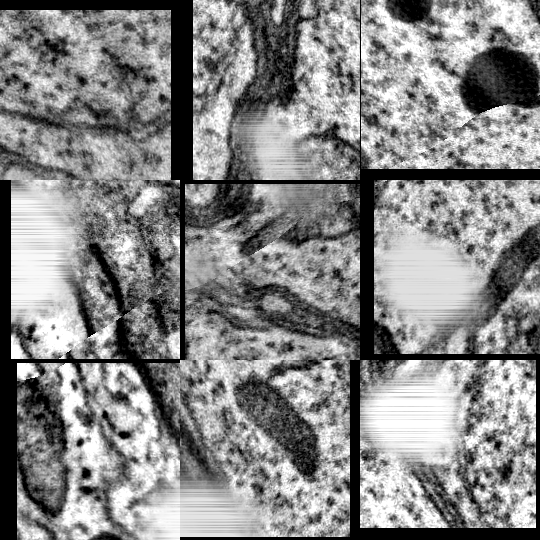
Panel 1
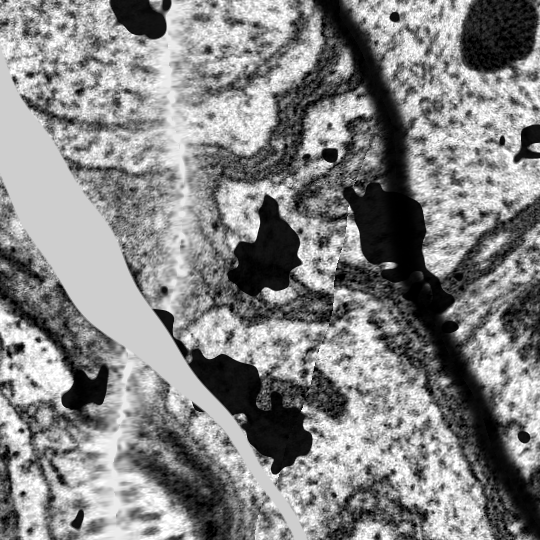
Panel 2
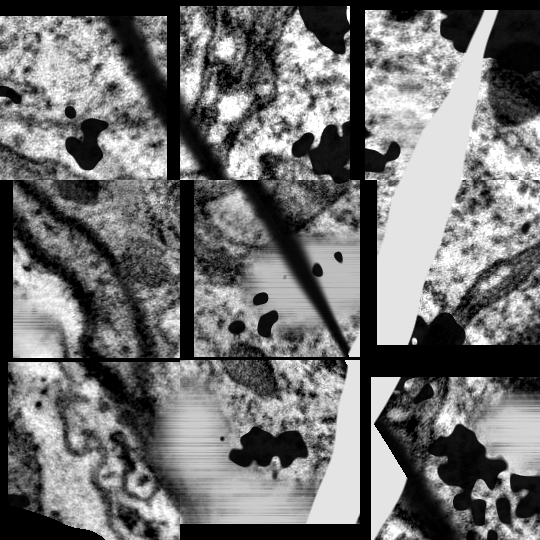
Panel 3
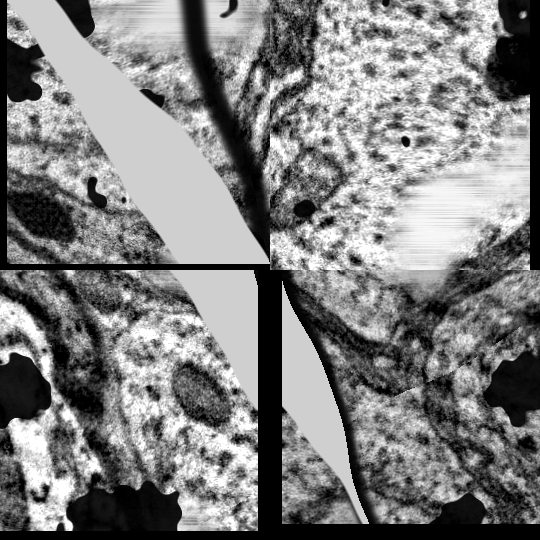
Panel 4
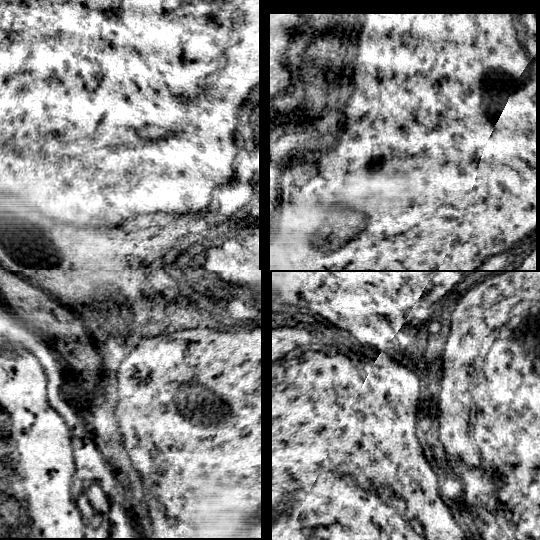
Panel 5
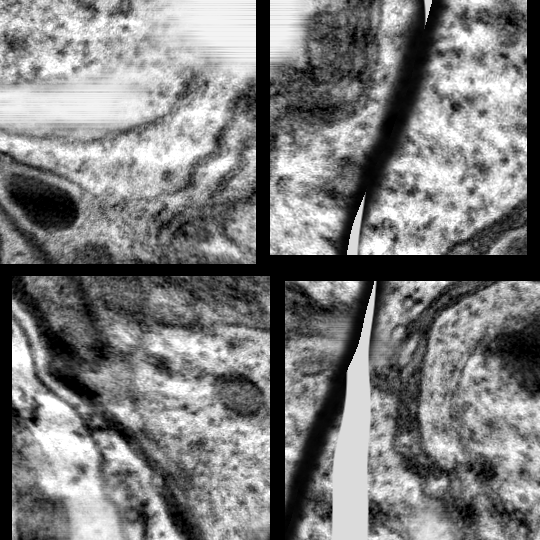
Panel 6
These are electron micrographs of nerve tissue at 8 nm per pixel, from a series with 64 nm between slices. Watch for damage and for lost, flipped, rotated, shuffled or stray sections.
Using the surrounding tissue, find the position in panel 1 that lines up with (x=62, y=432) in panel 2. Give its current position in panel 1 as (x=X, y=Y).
(x=109, y=373)

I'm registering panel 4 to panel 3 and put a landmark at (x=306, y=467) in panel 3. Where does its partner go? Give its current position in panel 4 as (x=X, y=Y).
(x=325, y=493)

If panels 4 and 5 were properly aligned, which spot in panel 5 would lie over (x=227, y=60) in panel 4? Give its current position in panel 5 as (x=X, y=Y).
(x=199, y=91)

